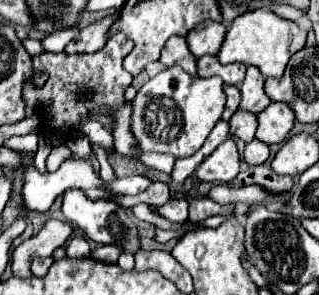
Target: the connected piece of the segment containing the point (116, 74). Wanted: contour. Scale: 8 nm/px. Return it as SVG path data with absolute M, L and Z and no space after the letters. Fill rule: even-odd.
M113 36L101 50L93 54L67 56L65 52L59 52L33 56L33 74L23 84L25 104L41 114L43 126L51 132L75 134L77 126L89 120L97 120L109 132L113 132L113 116L103 114L101 108L107 108L107 112L117 112L125 106L125 90L127 86L131 86L131 74L123 68L121 62L131 48L133 44L129 44L129 38ZM39 72L47 72L47 82L43 86L33 84L33 76Z

